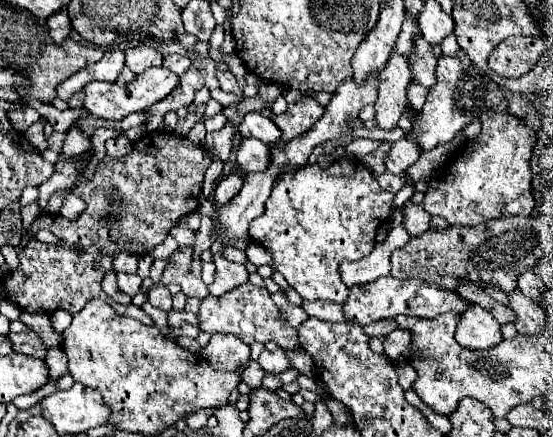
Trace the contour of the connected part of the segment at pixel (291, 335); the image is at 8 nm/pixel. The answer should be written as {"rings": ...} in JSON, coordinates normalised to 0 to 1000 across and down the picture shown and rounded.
{"rings":[[[443,648],[432,652],[425,661],[418,661],[414,670],[400,675],[400,680],[385,680],[374,675],[363,689],[363,707],[360,707],[360,753],[374,757],[374,762],[403,762],[403,767],[425,767],[432,771],[439,785],[454,789],[458,780],[468,785],[483,785],[483,780],[497,780],[508,799],[530,803],[541,799],[541,780],[537,780],[537,753],[530,753],[505,716],[505,707],[497,703],[497,693],[490,689],[490,675],[479,657],[461,657],[458,648]]]}

